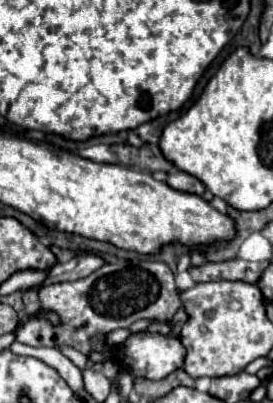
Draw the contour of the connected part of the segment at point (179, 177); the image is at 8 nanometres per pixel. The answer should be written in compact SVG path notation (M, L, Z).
M182 170L168 174L166 184L170 184L174 190L190 192L190 194L198 194L198 196L202 196L202 194L204 194L204 190L206 190L206 188L204 188L204 184L202 184L198 178L190 176L188 172L182 172Z

